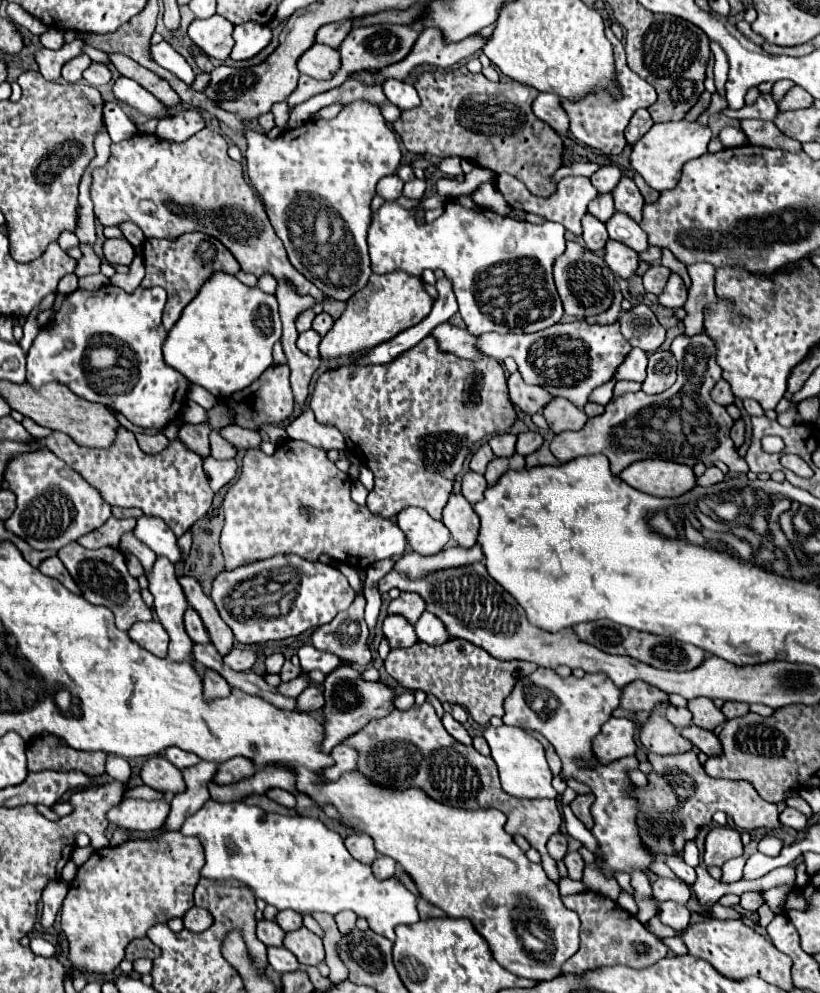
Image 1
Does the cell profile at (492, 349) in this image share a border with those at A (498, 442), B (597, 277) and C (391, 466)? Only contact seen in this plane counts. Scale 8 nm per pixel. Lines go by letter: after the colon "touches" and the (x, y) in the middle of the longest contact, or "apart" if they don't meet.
A: apart
B: touches (575, 317)
C: touches (493, 358)

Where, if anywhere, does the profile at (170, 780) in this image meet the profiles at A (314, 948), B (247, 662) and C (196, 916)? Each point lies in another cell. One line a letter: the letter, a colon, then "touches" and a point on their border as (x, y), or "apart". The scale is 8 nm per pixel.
A: apart
B: apart
C: apart

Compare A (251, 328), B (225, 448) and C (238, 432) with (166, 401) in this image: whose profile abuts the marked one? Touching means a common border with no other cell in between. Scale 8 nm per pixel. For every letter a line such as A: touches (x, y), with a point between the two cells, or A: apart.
A: touches (168, 364)
B: apart
C: apart

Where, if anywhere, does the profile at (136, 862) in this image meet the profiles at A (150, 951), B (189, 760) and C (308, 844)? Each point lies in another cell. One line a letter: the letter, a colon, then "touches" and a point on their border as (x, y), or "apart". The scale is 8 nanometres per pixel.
A: touches (129, 942)
B: apart
C: touches (202, 846)

